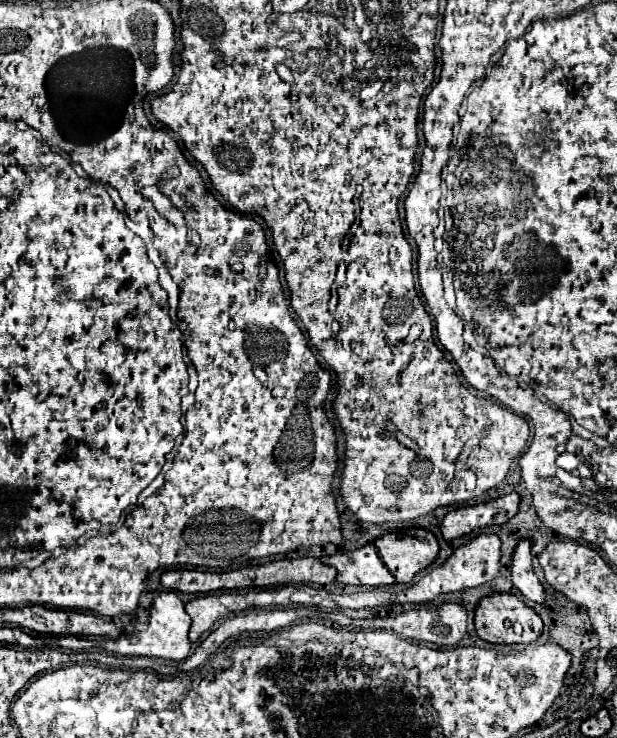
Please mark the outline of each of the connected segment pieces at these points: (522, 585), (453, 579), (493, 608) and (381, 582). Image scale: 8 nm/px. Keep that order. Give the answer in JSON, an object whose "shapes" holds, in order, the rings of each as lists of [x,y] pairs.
{"shapes":[[[[530,540],[518,542],[514,554],[512,554],[512,584],[528,598],[534,602],[544,602],[544,588],[540,580],[536,578],[532,570],[532,550],[530,550]]],[[[478,534],[476,538],[458,546],[446,558],[446,562],[440,568],[424,574],[418,580],[418,584],[412,584],[412,586],[406,586],[406,588],[398,590],[396,592],[396,602],[398,604],[404,604],[404,602],[422,604],[422,602],[434,600],[442,592],[456,592],[456,590],[462,590],[462,588],[480,586],[480,584],[490,582],[498,574],[498,568],[500,568],[500,538],[496,534]]],[[[494,592],[484,596],[474,610],[474,626],[476,634],[492,644],[532,644],[542,634],[540,616],[512,592]]],[[[364,544],[362,548],[344,550],[334,556],[324,556],[322,562],[338,570],[336,582],[356,586],[390,586],[396,582],[380,560],[374,544]]]]}

